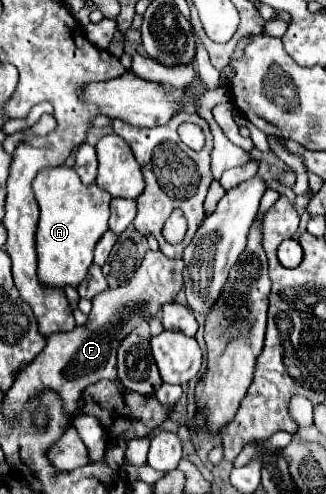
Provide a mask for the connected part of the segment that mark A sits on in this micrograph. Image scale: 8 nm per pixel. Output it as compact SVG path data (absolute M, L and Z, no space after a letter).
M71 167L41 169L33 181L33 191L41 209L37 225L37 275L45 285L77 287L93 263L93 247L107 231L111 195L95 183L83 185Z

